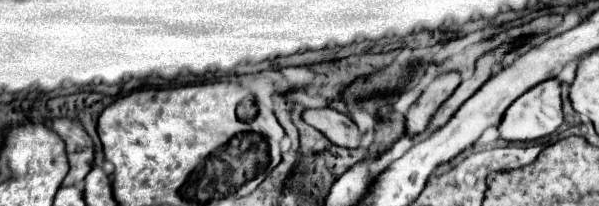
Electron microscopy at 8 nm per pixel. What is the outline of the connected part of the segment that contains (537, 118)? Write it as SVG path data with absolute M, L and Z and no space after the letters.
M550 79L526 91L508 107L498 127L498 133L506 141L534 141L552 135L562 125L562 121L564 119L562 119L562 105L560 105L560 83L556 79Z

